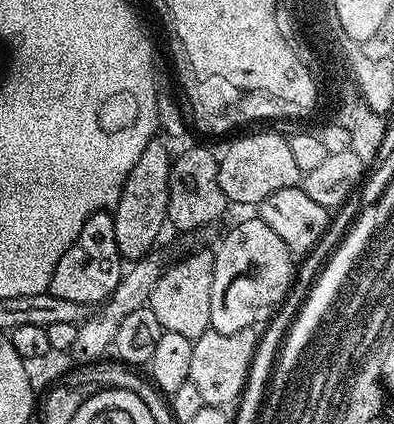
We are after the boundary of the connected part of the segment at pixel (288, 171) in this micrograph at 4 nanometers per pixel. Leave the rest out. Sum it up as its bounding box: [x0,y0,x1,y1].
[218,131,304,205]

